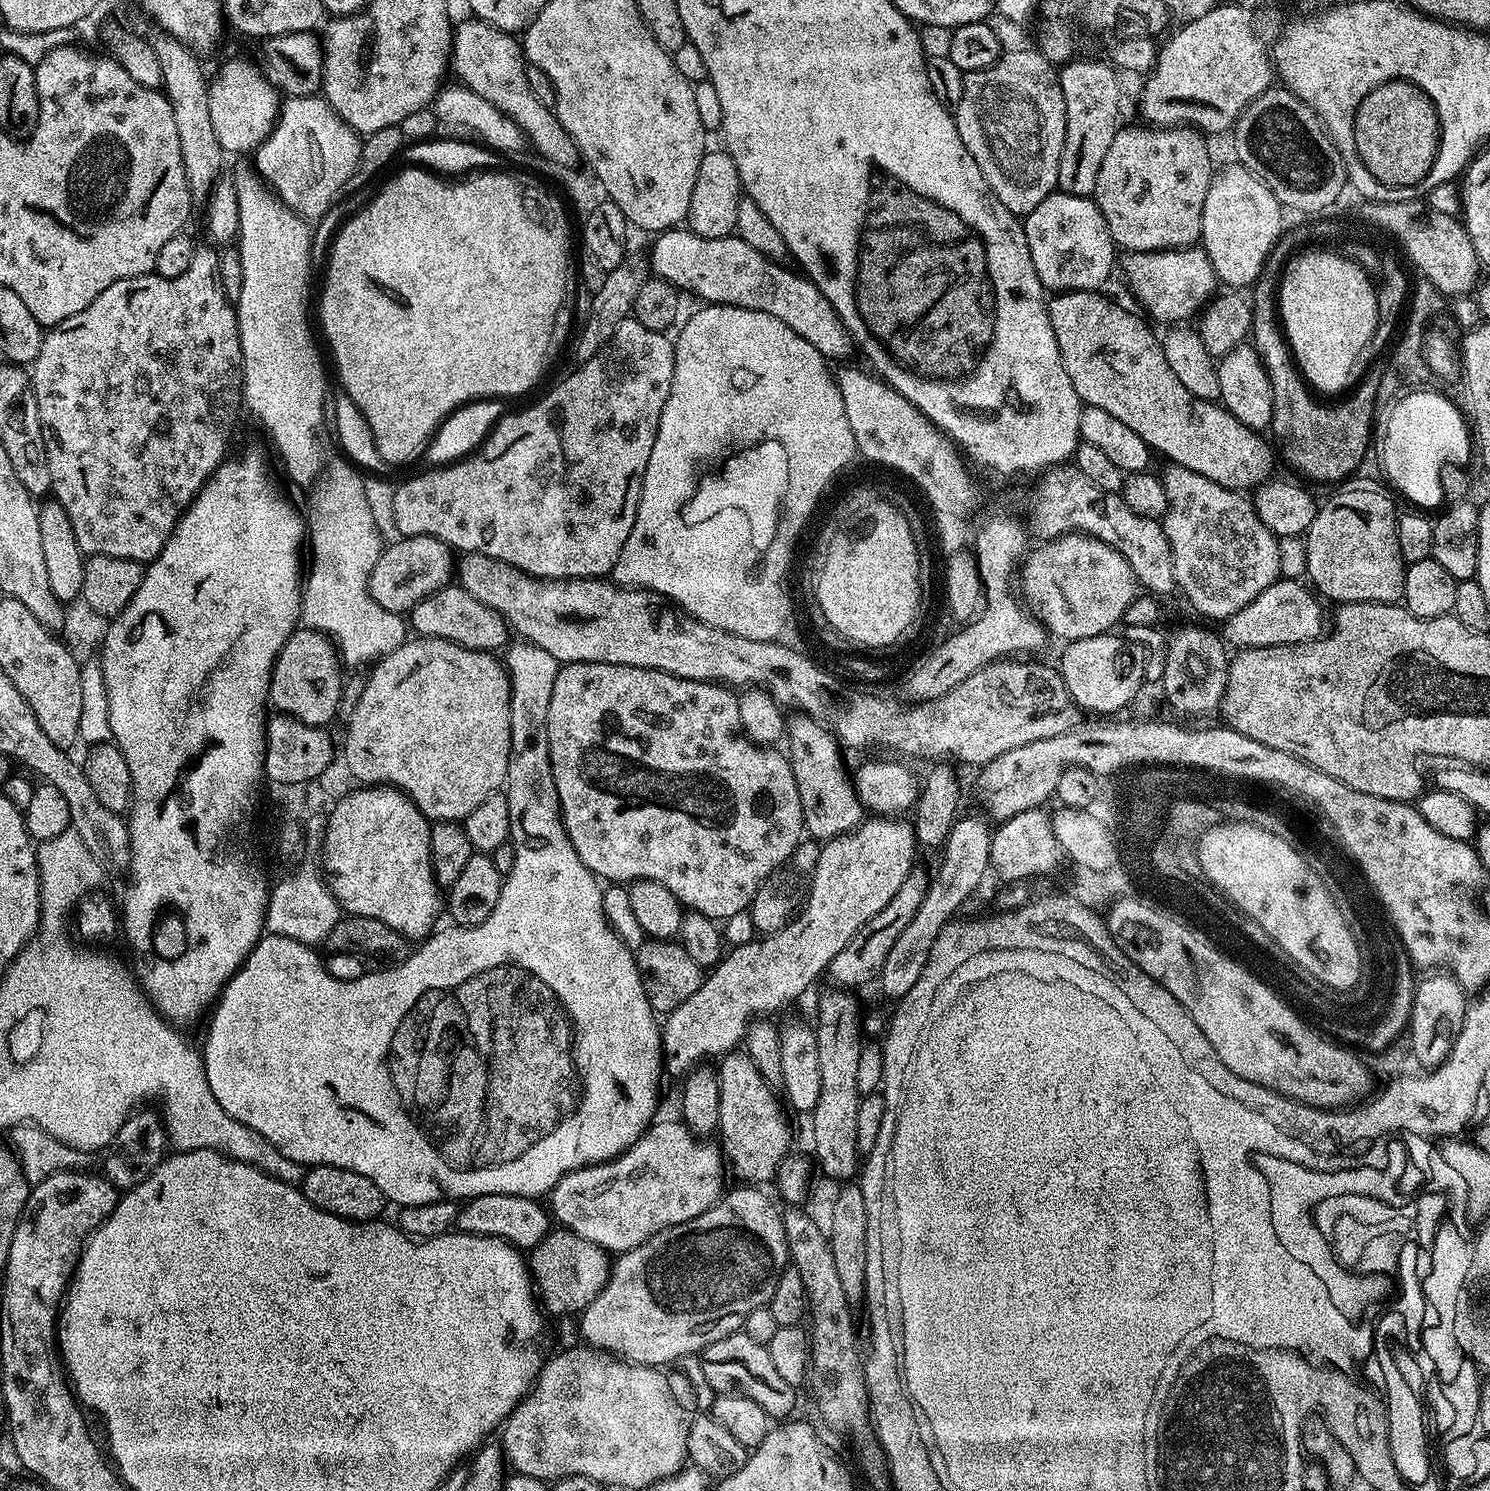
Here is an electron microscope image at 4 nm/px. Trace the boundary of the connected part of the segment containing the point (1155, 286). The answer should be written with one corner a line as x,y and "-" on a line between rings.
1189,246
1166,252
1130,252
1123,257
1124,276
1136,300
1160,324
1176,326
1195,317
1213,299
1218,281
1203,247

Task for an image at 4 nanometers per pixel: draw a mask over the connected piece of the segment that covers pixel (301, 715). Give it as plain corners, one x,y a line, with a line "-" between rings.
297,627
276,655
270,678
268,699
281,716
292,716
311,728
324,728
336,720
342,687
342,661
327,636
312,628

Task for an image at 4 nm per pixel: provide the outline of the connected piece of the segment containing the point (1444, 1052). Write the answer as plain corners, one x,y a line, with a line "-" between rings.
1436,970
1429,973
1422,982
1417,983
1414,991
1414,1006
1413,1011
1408,1017
1410,1023
1410,1038
1408,1045
1413,1059
1422,1064
1421,1067
1433,1068
1447,1060
1450,1050
1453,1049
1454,1042
1457,1041
1457,1036
1461,1032
1462,1023
1465,1021
1465,1015
1468,1012
1470,1003
1468,993
1464,987
1458,982
1455,975
1448,970

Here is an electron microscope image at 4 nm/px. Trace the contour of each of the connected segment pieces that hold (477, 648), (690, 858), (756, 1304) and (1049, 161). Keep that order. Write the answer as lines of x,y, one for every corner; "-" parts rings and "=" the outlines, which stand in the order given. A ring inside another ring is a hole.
459,586
439,588
434,594
415,604
410,613
410,628
411,631
412,628
416,631
413,633
417,637
449,640
451,644
470,648
474,652
495,653
496,648
503,649
510,640
510,629
504,619
490,610
490,606
482,606
478,598
466,594
466,590
=
590,662
589,664
566,664
561,667
560,673
556,676
554,688
550,694
548,706
548,741
550,742
552,777
554,778
554,786
558,792
558,798
560,799
560,816
564,819
564,829
570,838
570,842
574,846
574,850
578,854
578,858
582,858
582,862
586,867
601,881
631,882
633,880
653,880
662,886
666,886
666,890
670,890
670,894
674,894
674,898
679,900
685,909
702,914
711,920
723,922
723,920
730,919
731,916
738,915
743,908
745,911
745,909
751,905
753,898
756,897
756,891
759,890
761,884
775,873
772,871
774,871
779,864
787,865
789,861
791,861
792,851
800,845
802,837
805,835
802,806
798,798
792,767
788,762
787,755
785,755
783,751
777,750
775,747
759,746
745,738
743,732
740,730
738,696
731,687
722,684
708,684
704,680
683,680
682,678
671,676
665,672
659,672
653,668
635,668
634,666
622,666
621,664
599,664
598,662
=
736,1186
736,1188
731,1192
731,1190
725,1191
721,1195
720,1199
712,1205
711,1208
707,1208
702,1214
698,1214
698,1218
694,1218
690,1222
685,1224
679,1224
678,1226
670,1226
666,1230
662,1230
658,1234
654,1234
646,1242
642,1242
642,1246
634,1246
629,1252
619,1253
615,1257
614,1263
611,1265
610,1271
608,1273
608,1281
606,1282
604,1288
594,1297
593,1300
585,1306
583,1312
579,1313
578,1323
579,1323
579,1335
582,1337
583,1343
585,1345
591,1346
593,1348
600,1349
601,1352
609,1352
610,1355
615,1356
619,1359
628,1361
629,1364
650,1364
653,1366
668,1366
671,1360
677,1360
677,1362
683,1361
685,1358
695,1357
703,1348
710,1346
710,1342
718,1342
718,1338
726,1338
732,1332
738,1332
743,1329
744,1319
750,1315
754,1310
765,1307
767,1305
769,1298
774,1294
774,1286
778,1282
778,1278
783,1274
786,1265
789,1263
790,1257
788,1254
788,1241
784,1238
784,1222
781,1216
781,1213
778,1211
776,1213
776,1208
774,1205
768,1201
768,1196
764,1193
764,1190
761,1190
756,1186
=
1039,50
1001,55
996,64
986,70
969,72
962,86
962,98
954,109
956,129
966,150
978,162
982,178
989,190
1006,210
1023,218
1051,192
1057,191
1058,162
1066,134
1066,102
1062,98
1057,69

